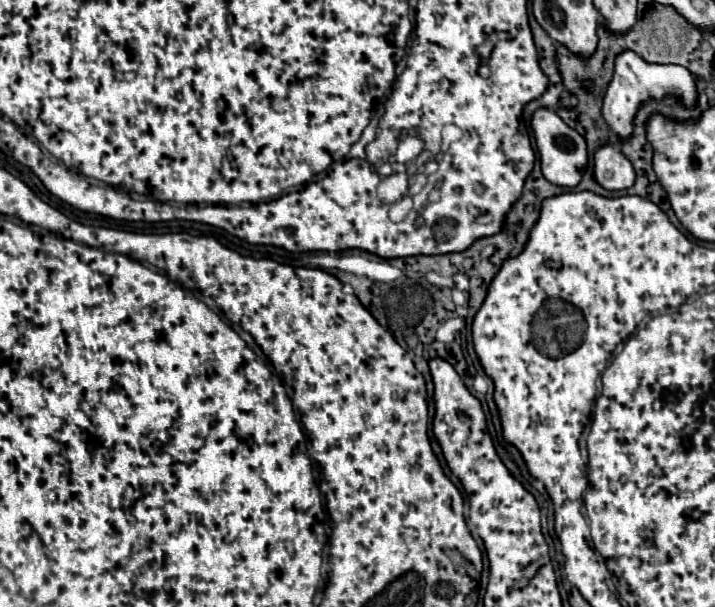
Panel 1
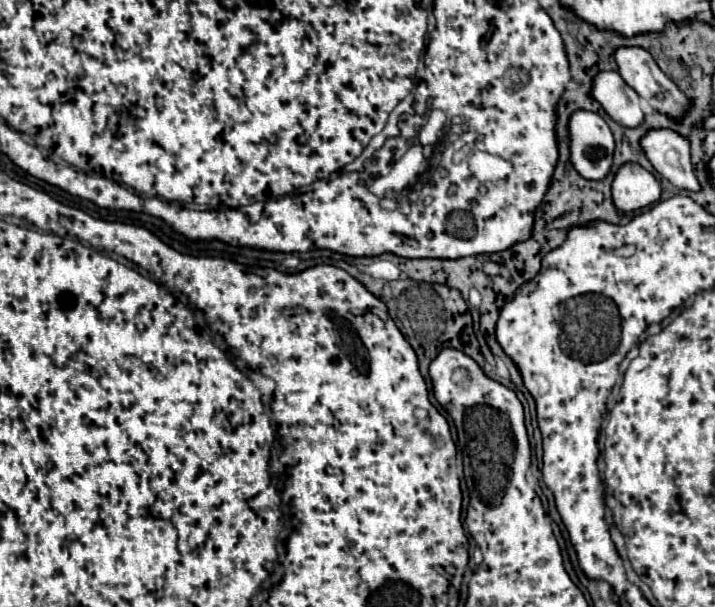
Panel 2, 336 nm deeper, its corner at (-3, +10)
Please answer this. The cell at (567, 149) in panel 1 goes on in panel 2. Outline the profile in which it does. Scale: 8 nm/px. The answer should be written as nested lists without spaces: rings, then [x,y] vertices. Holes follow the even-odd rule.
[[[577,110],[569,120],[571,162],[575,170],[589,180],[601,180],[613,164],[615,140],[607,122],[587,110]]]

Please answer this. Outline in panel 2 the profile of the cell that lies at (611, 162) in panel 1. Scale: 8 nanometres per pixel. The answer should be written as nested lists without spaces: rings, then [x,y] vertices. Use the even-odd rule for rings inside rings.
[[[623,164],[613,180],[611,194],[619,214],[649,206],[661,198],[661,182],[639,164]]]

